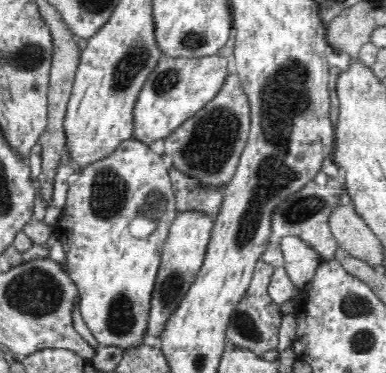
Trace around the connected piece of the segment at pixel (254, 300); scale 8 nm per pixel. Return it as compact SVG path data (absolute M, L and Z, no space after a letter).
M262 260L257 263L247 292L230 315L226 329L228 344L252 351L255 355L263 355L266 351L278 347L282 310L278 304L271 300L269 293L269 283L273 273L273 265Z

